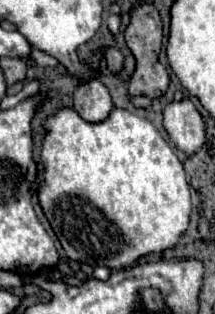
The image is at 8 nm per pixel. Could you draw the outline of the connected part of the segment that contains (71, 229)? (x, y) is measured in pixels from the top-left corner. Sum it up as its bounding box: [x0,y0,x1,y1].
[39,108,191,270]

